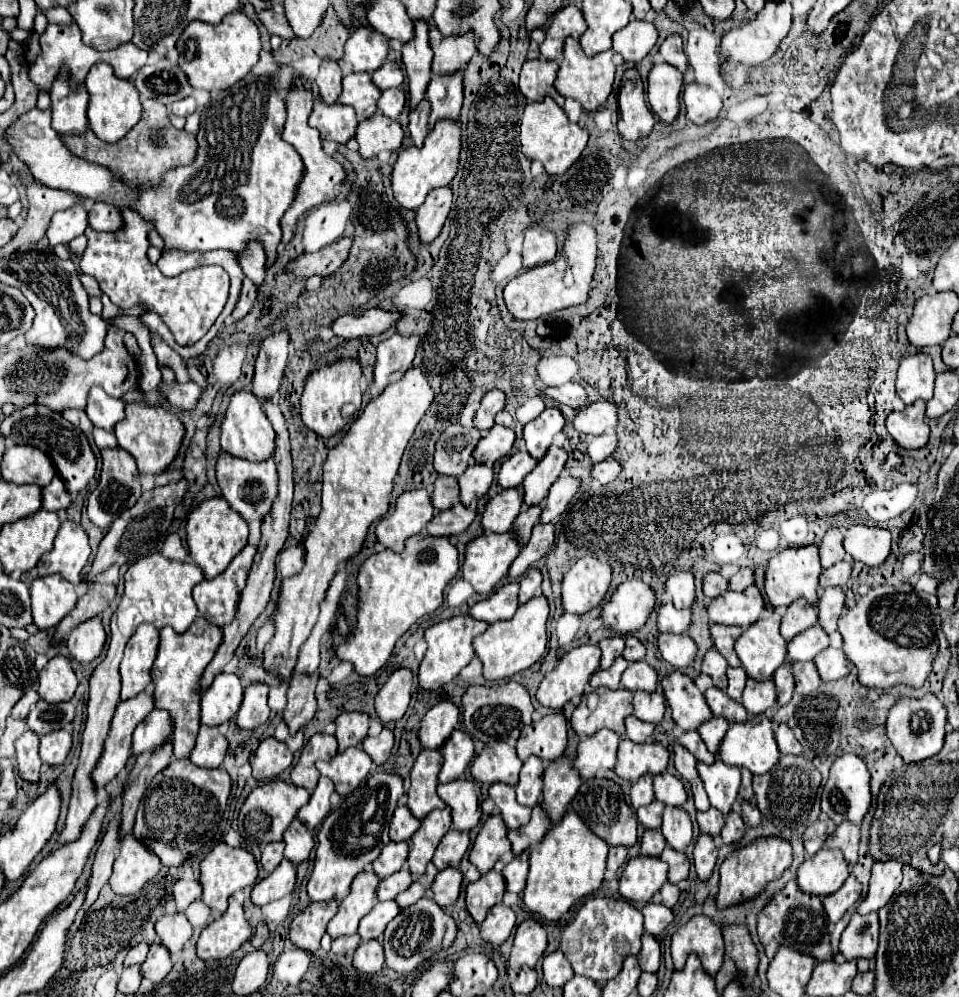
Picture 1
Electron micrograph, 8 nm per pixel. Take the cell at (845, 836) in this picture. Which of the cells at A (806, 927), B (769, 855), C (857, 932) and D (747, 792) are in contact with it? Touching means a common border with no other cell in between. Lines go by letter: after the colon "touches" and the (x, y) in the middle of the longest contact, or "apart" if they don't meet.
A: apart
B: apart
C: apart
D: apart

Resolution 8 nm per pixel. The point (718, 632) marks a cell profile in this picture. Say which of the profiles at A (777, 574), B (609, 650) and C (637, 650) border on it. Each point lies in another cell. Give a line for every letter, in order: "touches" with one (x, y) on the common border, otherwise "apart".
A: apart
B: apart
C: apart

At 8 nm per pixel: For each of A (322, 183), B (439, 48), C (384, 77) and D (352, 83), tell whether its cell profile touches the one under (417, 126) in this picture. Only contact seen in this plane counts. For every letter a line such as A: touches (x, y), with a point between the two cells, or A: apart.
A: apart
B: apart
C: apart
D: apart

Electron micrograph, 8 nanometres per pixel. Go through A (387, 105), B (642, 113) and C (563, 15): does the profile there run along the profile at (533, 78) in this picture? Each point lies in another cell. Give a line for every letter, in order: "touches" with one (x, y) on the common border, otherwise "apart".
A: apart
B: apart
C: touches (549, 59)

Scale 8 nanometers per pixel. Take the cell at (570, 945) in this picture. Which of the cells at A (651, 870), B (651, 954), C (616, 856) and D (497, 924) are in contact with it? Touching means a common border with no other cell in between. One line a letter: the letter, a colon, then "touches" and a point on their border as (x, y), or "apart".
A: touches (627, 900)
B: touches (640, 943)
C: apart
D: apart

